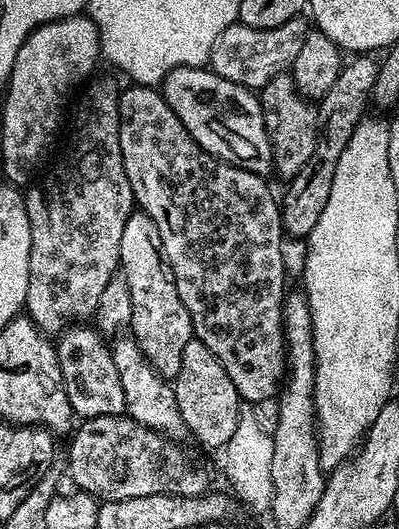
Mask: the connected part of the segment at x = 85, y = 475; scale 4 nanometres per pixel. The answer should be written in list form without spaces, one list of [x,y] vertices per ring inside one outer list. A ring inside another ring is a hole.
[[[128,415],[88,417],[81,424],[69,438],[70,454],[66,457],[66,465],[70,468],[71,479],[75,481],[73,484],[103,502],[164,494],[200,496],[211,488],[209,475],[178,446],[177,440],[167,437],[165,433],[157,433],[156,430],[133,421]]]

